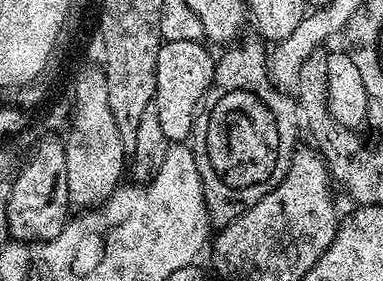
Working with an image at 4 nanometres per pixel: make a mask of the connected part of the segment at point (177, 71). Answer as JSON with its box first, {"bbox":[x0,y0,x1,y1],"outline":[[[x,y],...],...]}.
{"bbox":[153,40,216,143],"outline":[[[173,40],[164,42],[157,52],[157,88],[153,109],[161,120],[161,129],[165,131],[168,143],[186,143],[193,133],[196,113],[207,97],[207,89],[215,75],[216,59],[213,54],[211,58],[206,48],[202,41]]]}

